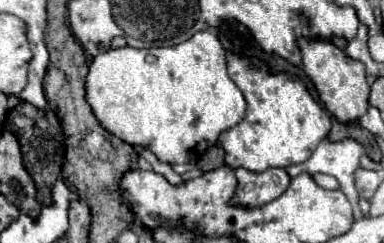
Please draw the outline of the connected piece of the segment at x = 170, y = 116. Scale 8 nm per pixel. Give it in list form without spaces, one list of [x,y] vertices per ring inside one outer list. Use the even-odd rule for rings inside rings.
[[[199,31],[175,47],[123,47],[101,53],[89,67],[87,103],[109,133],[153,151],[169,165],[197,163],[223,131],[243,121],[247,111],[243,93],[227,75],[225,49],[209,31]]]

